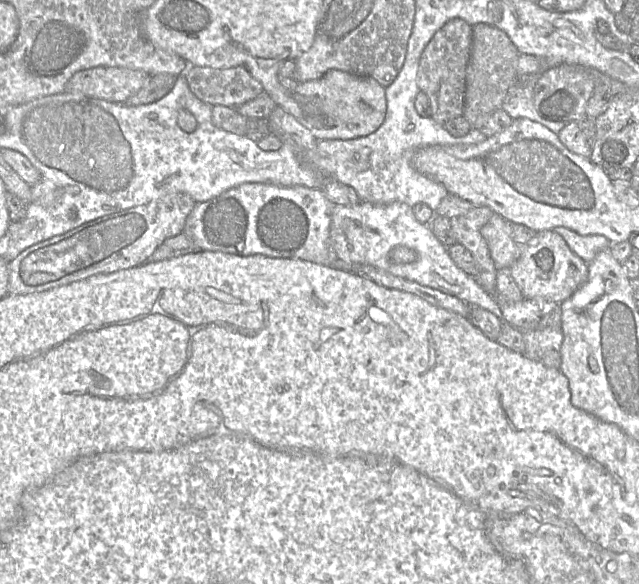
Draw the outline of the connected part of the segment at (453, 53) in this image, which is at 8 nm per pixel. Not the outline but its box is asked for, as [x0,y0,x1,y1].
[417,18,472,126]

